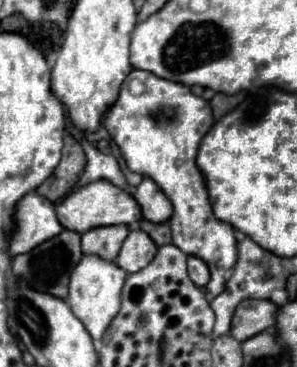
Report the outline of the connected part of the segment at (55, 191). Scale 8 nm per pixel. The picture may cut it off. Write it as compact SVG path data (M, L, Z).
M67 136L65 148L63 148L63 158L61 158L59 166L35 192L51 202L57 202L59 198L63 198L69 190L73 190L77 186L77 182L83 174L81 168L85 168L85 164L87 164L87 158L85 158L81 144L73 136Z

